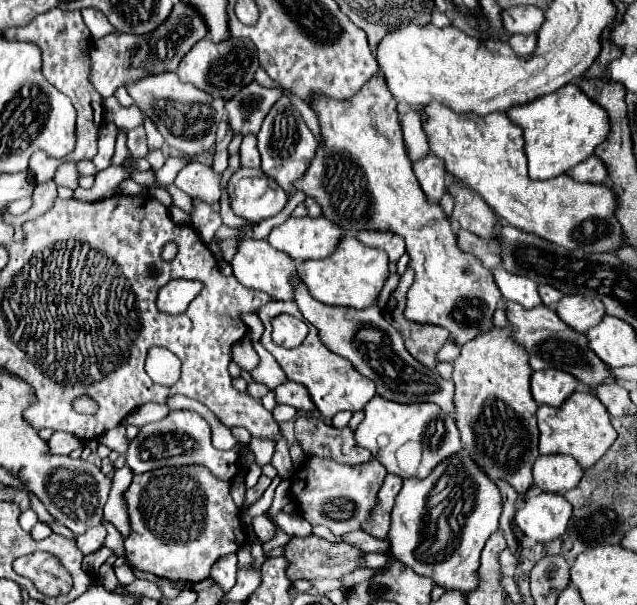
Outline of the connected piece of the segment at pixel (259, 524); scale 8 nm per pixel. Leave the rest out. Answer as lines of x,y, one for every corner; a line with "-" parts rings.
256,516
256,518
252,520
252,528
254,528
254,534
256,534
262,542
272,540
272,538
274,538
274,534
276,534
274,524
272,524
266,516

